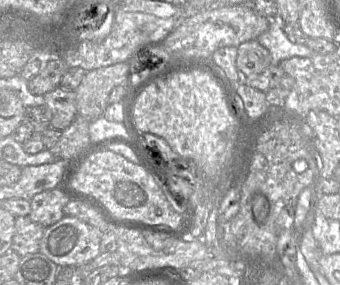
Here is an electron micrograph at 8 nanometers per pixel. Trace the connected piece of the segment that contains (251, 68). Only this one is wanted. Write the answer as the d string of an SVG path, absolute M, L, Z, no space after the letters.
M257 39L245 41L238 46L237 68L241 73L240 83L247 76L257 76L272 65L271 52Z

